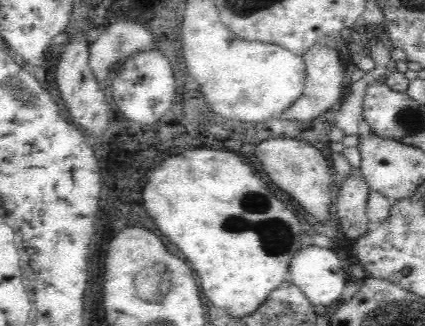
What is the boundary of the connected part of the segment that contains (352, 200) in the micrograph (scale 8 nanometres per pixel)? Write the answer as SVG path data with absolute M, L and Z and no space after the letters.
M352 175L346 180L339 180L341 191L334 210L338 215L340 232L346 238L357 239L372 224L366 211L367 191L369 186L362 176Z

